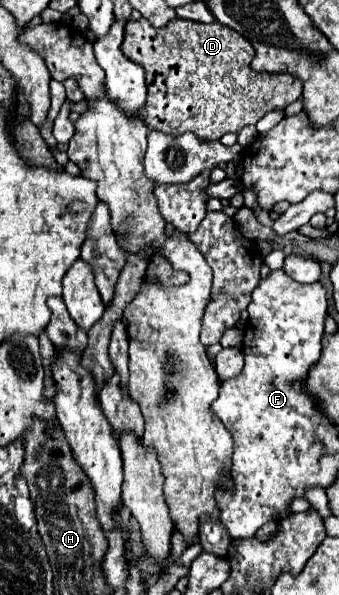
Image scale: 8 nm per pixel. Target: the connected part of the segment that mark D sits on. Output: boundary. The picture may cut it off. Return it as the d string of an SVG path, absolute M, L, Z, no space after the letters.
M174 18L164 28L154 28L148 20L128 20L124 28L122 54L138 62L146 70L148 100L146 100L146 118L144 124L150 130L164 134L184 134L194 132L200 140L220 140L224 134L238 134L244 126L256 124L264 114L272 110L284 110L288 104L296 102L302 94L302 82L292 74L258 74L250 68L254 58L254 48L242 48L242 40L236 30L212 22L200 24L192 20Z

